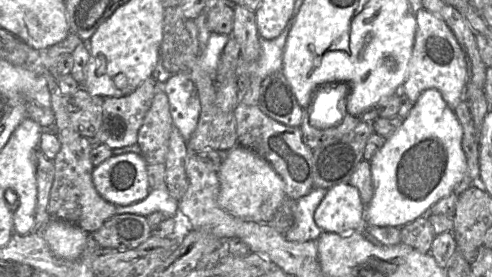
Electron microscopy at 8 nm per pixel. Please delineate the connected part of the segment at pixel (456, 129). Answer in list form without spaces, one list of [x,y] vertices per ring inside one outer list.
[[[425,90],[400,128],[370,160],[373,197],[365,209],[366,224],[401,228],[427,215],[440,199],[461,192],[468,175],[462,138],[462,126],[441,93]]]

